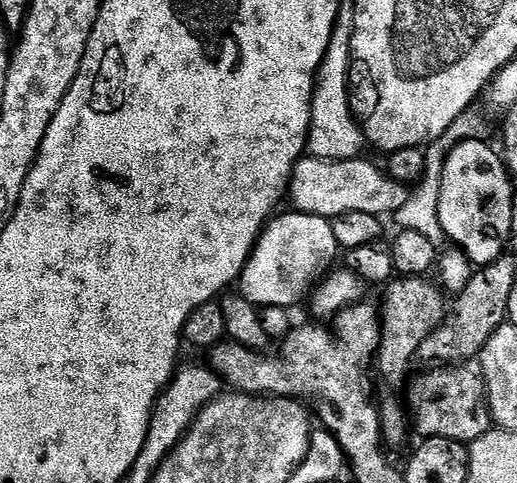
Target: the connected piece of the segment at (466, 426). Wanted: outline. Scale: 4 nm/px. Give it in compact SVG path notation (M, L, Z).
M469 360L465 363L447 364L445 367L430 367L427 373L422 373L414 382L408 385L410 391L410 405L408 413L412 418L412 425L418 428L419 438L447 437L453 441L469 443L480 439L486 433L491 432L492 418L489 408L483 407L486 395L486 380L482 377L482 366L477 360Z

